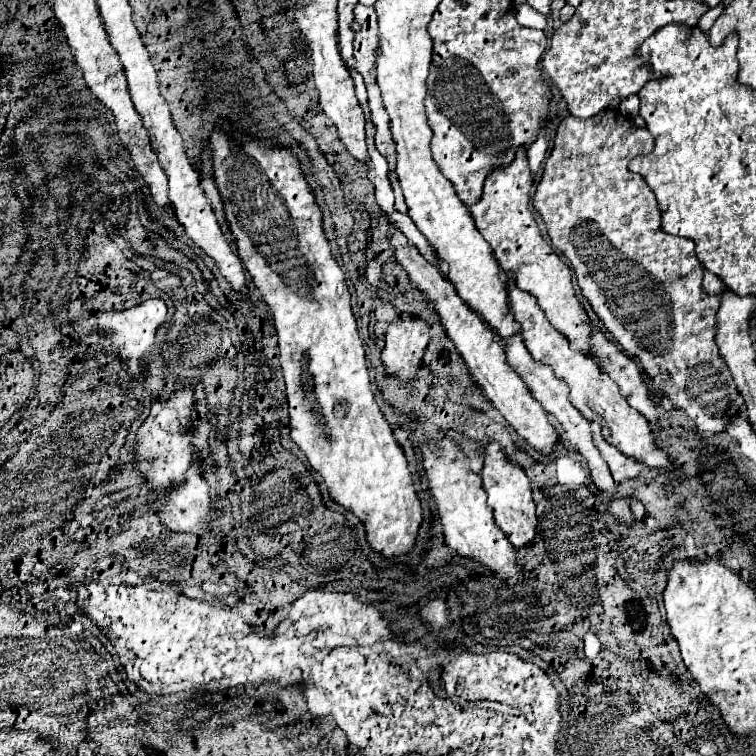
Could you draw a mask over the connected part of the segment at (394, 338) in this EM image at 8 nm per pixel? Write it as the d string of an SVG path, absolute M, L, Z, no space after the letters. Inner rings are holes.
M399 317L387 329L381 361L387 377L411 381L421 367L421 359L429 345L429 325L417 317Z

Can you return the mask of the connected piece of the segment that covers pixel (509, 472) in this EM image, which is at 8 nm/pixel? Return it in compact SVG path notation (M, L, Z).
M497 443L487 445L487 457L483 467L483 489L487 491L489 507L495 511L495 525L507 535L507 539L519 549L527 547L535 541L535 529L537 529L537 515L535 515L535 501L531 493L531 483L525 471L517 465L513 465L501 451Z

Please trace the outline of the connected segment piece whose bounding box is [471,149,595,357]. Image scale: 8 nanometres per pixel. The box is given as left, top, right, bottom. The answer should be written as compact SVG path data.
M519 149L515 161L507 169L491 171L491 175L485 181L481 201L471 207L477 231L493 247L495 259L499 261L501 269L513 273L515 285L521 291L527 291L537 297L537 303L543 309L545 317L559 333L563 333L569 339L571 349L587 357L595 357L591 349L589 317L575 295L571 283L571 269L555 253L555 249L541 237L539 225L529 209L531 185L533 185L533 175L527 165L527 151Z

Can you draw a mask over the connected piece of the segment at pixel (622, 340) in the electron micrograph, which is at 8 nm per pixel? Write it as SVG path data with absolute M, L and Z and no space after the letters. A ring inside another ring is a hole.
M605 109L605 117L589 117L589 119L579 119L579 117L565 117L563 123L557 129L557 137L555 137L555 147L549 155L549 159L545 161L543 167L543 177L537 185L537 193L533 199L533 205L537 209L537 213L541 215L541 219L547 225L547 233L551 237L551 243L555 249L559 249L571 263L575 275L577 275L577 283L583 291L583 297L591 303L593 311L597 313L597 317L603 321L605 329L611 333L611 337L619 343L619 347L631 355L643 369L645 373L651 377L653 385L671 401L671 405L675 409L681 409L689 419L693 419L697 431L707 433L707 435L717 435L723 433L727 429L727 425L739 415L741 411L741 393L729 373L729 367L725 365L725 361L721 359L719 351L717 351L717 343L715 343L715 333L717 333L717 309L719 309L719 297L711 297L703 291L703 265L697 261L695 257L695 243L691 239L685 237L673 237L669 233L661 231L661 213L655 201L655 195L651 193L649 185L643 181L643 177L635 175L629 171L629 161L637 155L647 155L651 153L651 141L655 141L655 137L645 129L645 127L637 127L629 117L623 117L619 111L615 109Z

